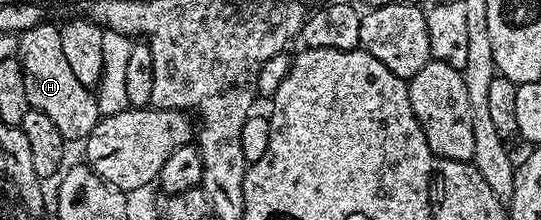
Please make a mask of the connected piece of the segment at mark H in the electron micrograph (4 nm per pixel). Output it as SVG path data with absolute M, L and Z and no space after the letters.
M42 22L31 30L20 33L17 41L17 56L21 61L21 68L25 72L27 86L27 102L30 108L39 110L55 122L59 134L63 134L66 142L84 142L95 130L102 114L97 105L94 89L83 86L63 54L60 27L55 23Z

